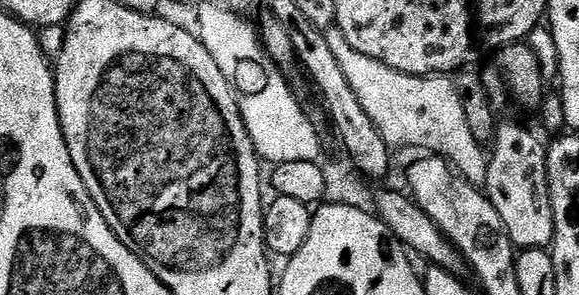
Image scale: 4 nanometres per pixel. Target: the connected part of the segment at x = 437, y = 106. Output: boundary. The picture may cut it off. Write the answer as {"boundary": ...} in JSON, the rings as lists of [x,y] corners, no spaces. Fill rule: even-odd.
{"boundary":[[[348,48],[338,49],[336,53],[351,92],[355,92],[359,104],[363,104],[363,112],[367,112],[390,148],[414,146],[421,150],[417,152],[440,156],[452,164],[457,173],[472,186],[484,187],[489,167],[487,154],[481,151],[484,150],[482,143],[471,136],[471,128],[467,128],[463,104],[459,104],[452,77],[416,78],[413,74],[400,74],[379,60],[357,54]]]}

